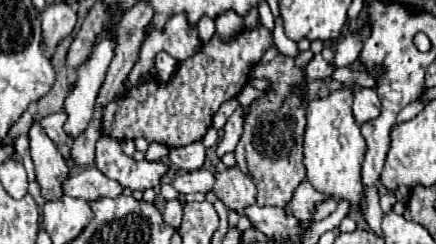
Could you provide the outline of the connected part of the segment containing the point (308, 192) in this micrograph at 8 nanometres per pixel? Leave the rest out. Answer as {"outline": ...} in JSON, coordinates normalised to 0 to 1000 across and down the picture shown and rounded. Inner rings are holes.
{"outline":[[[697,738],[693,754],[683,754],[683,770],[670,795],[670,820],[656,836],[656,869],[665,869],[665,885],[674,885],[679,902],[688,902],[693,934],[711,934],[720,918],[716,869],[729,836],[748,828],[757,803],[739,803],[739,787],[729,787],[706,738]]]}

